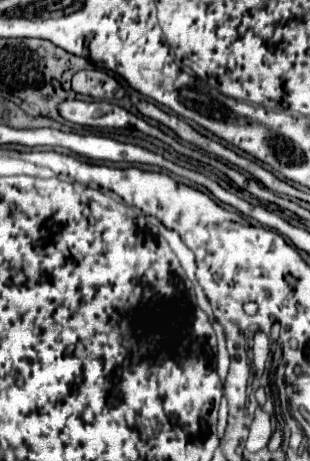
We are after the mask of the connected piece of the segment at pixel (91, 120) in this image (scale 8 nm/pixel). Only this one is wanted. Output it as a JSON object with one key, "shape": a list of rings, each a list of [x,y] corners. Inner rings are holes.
{"shape":[[[64,100],[58,108],[60,116],[72,124],[80,126],[98,126],[98,128],[136,128],[144,134],[156,136],[167,145],[170,135],[158,126],[148,124],[146,120],[130,114],[128,110],[110,104],[110,102],[84,102],[84,100]]]}

